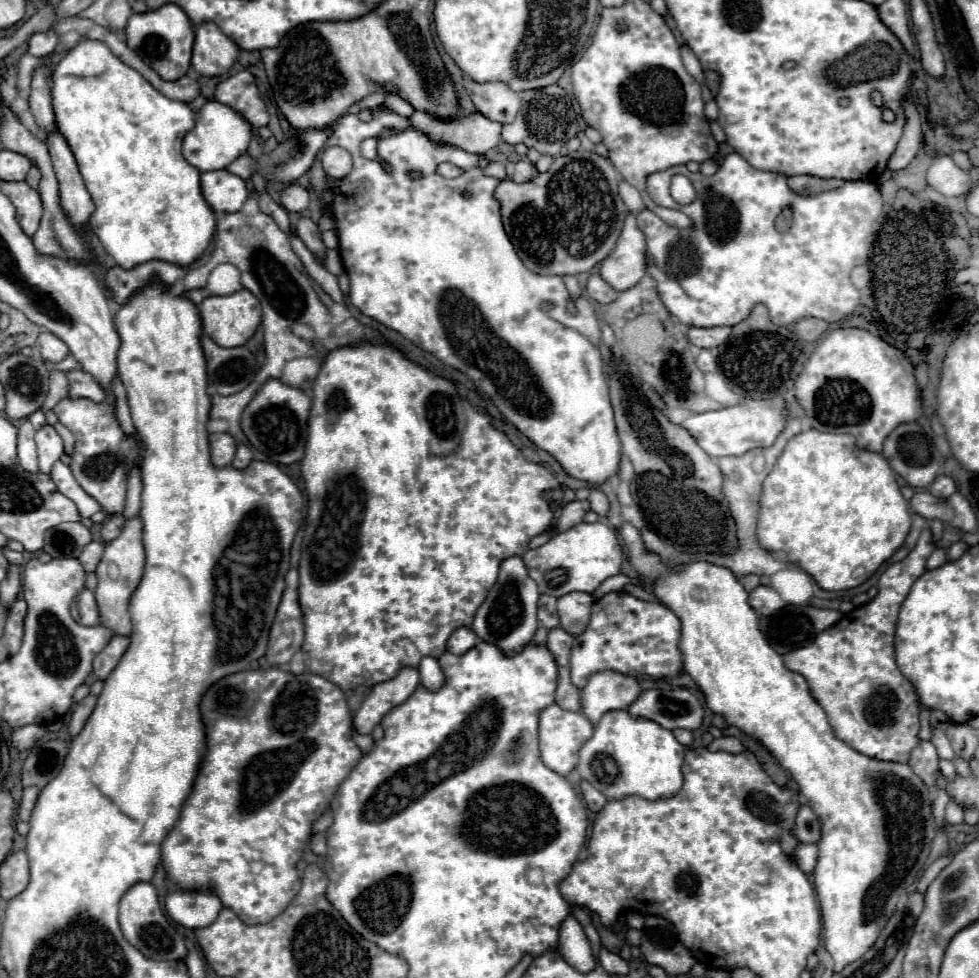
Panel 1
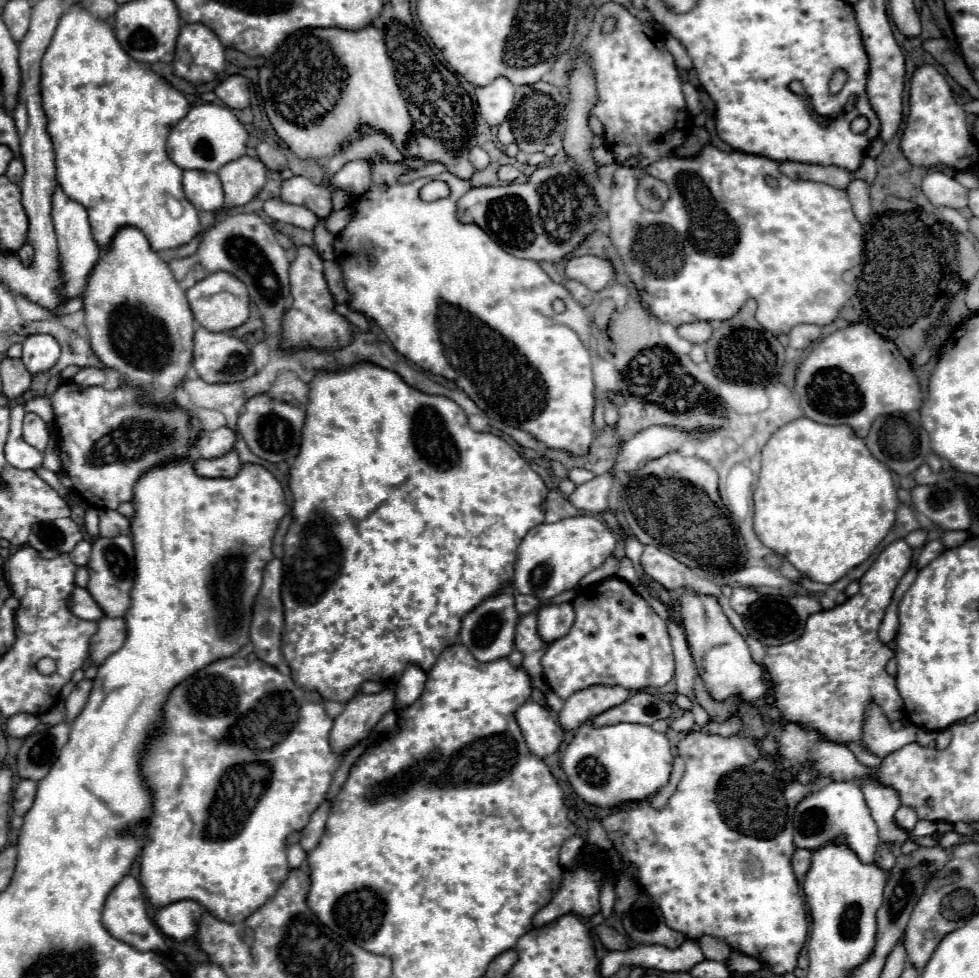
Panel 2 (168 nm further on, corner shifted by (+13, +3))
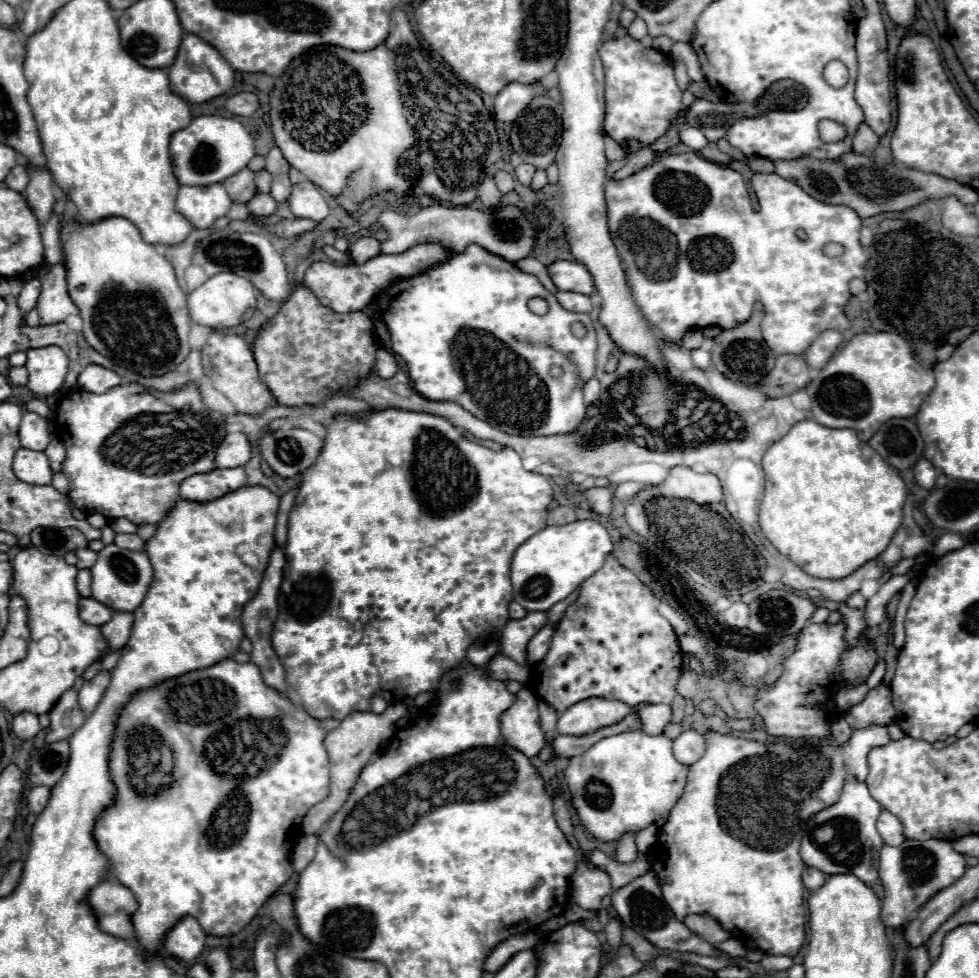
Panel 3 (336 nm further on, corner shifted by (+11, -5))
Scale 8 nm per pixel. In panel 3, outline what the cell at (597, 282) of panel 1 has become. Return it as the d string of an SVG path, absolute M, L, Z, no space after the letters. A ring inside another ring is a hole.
M556 292L558 302L572 312L584 312L588 314L592 310L592 300L586 294L578 294L578 292Z

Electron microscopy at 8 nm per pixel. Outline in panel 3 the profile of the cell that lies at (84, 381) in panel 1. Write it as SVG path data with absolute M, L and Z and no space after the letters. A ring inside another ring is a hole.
M88 364L78 376L78 386L86 392L96 392L96 394L106 392L106 390L118 386L120 382L122 382L120 374L116 374L110 368L98 366L98 364Z

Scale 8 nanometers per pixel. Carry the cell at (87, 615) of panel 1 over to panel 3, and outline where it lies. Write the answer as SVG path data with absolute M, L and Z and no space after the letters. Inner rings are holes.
M82 598L80 600L80 618L88 624L102 626L112 618L112 610L94 598Z

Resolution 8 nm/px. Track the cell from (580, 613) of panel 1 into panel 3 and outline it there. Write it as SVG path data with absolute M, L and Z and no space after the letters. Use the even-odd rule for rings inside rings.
M546 624L530 642L528 642L528 664L538 664L544 656L546 656L546 652L548 652L548 648L550 648L550 638L552 638L552 634L554 634L554 624Z

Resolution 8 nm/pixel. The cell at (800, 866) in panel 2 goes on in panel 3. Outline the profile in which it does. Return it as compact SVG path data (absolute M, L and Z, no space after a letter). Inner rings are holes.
M806 868L802 874L802 880L808 890L818 890L826 882L826 876L822 872L818 872L816 868Z

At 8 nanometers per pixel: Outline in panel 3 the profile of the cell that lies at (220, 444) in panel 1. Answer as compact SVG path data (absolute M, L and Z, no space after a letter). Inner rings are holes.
M228 434L216 452L216 468L238 468L244 466L252 456L250 442L246 434Z

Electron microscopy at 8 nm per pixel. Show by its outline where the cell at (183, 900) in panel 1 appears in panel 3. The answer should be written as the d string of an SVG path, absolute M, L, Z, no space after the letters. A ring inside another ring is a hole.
M186 916L168 932L168 936L164 938L164 948L176 960L194 962L202 954L204 942L206 934L200 924L194 918Z

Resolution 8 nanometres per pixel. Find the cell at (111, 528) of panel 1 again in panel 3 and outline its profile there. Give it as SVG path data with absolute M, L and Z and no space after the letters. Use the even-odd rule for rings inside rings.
M116 534L116 540L114 540L116 546L120 548L126 548L126 550L138 550L142 552L146 542L138 536L138 534Z

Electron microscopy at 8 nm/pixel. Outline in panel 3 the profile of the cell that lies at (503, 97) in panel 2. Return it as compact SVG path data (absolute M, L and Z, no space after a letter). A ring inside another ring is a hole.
M512 82L500 94L494 96L494 110L500 122L514 122L516 116L530 104L534 96L546 94L546 86L542 82L522 84Z

